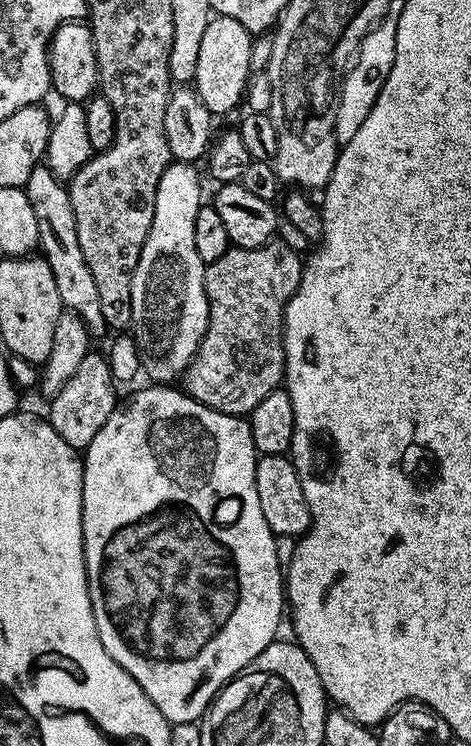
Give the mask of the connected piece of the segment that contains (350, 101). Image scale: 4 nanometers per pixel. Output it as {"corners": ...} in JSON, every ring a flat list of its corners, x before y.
{"corners":[[392,3,383,20,375,28,369,30,366,38,360,44,359,53,354,63,349,67,348,73,344,75,344,82,340,85,340,94,336,101,336,139,343,142,354,138,354,134,362,127,362,122,366,122,366,114,374,106,386,78,390,74,390,66,394,66,394,46,396,45,396,27,400,17,400,4]]}

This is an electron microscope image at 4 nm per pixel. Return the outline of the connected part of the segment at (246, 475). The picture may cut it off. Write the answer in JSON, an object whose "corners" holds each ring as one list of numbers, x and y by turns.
{"corners":[[176,386,148,387,152,388,138,389,125,404,124,401,117,403,116,409,110,414,110,418,106,418,106,426,102,426,102,430,98,430,98,434,94,434,94,442,90,442,83,453,84,518,82,523,84,526,84,565,88,575,88,593,94,610,94,622,98,626,98,638,102,638,102,646,106,646,106,654,110,654,110,658,114,658,114,662,118,662,118,666,122,666,122,670,126,670,126,674,130,674,130,678,134,678,134,682,138,682,138,686,142,686,146,698,150,698,150,702,154,702,154,706,158,706,158,710,165,716,169,724,190,724,199,721,200,717,207,712,209,704,216,699,220,689,228,681,233,680,239,672,243,672,244,667,251,660,258,658,258,654,262,654,262,650,266,650,266,646,277,639,279,632,276,631,280,628,280,615,283,612,285,615,286,612,286,576,282,571,282,565,278,560,278,553,275,549,276,536,270,530,270,526,266,526,266,518,262,518,262,506,258,502,252,431,247,419,242,416,221,416,218,410,198,402,192,396,189,396,187,392]]}

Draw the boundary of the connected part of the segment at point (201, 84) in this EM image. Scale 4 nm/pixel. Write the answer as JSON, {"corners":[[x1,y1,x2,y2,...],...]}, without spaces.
{"corners":[[213,15,203,31,194,87,206,110,210,110,213,117,220,118,227,112,234,111,239,104,241,107,248,90,249,79,253,75,250,68,253,39,253,33,248,32,242,22,234,22,234,18,225,16]]}

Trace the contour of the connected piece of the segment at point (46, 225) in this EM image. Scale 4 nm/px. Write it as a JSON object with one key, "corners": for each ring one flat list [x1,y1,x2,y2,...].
{"corners":[[37,166,23,189,30,198,30,206,34,206,34,218,38,218,38,248,50,270,54,270,58,298,62,298,65,309,78,314,89,333,98,338,106,332,102,302,98,295,98,285,90,275,90,266,86,266,86,257,82,255,82,246,78,246,78,226,74,222,74,206,70,206,70,194,65,181,59,180,47,166]]}

